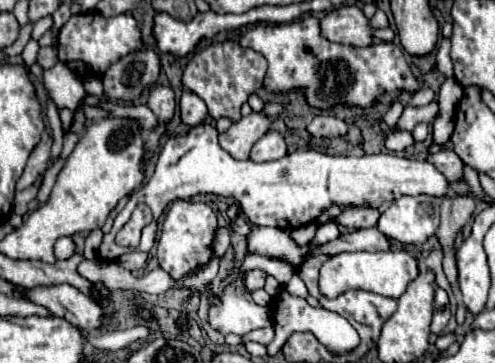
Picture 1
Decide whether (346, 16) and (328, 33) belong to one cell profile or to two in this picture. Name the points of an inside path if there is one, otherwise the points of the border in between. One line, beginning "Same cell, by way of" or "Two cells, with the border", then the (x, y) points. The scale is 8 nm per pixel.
Same cell, by way of (335, 24)

